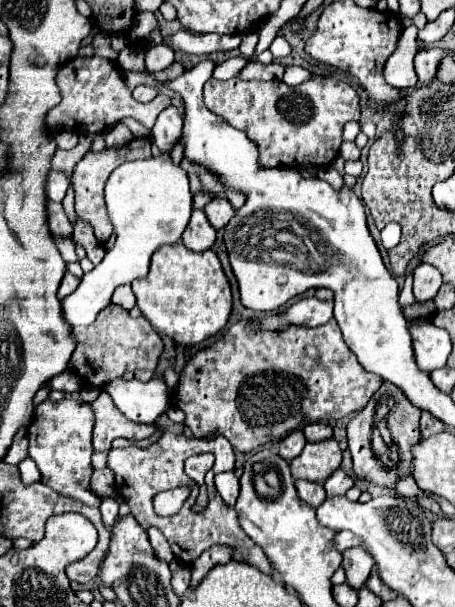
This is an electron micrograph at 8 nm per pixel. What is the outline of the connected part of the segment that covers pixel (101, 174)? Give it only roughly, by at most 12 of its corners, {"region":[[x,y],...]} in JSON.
{"region":[[151,141],[87,153],[73,169],[75,211],[103,245],[113,233],[105,183],[115,167],[151,157]]}

